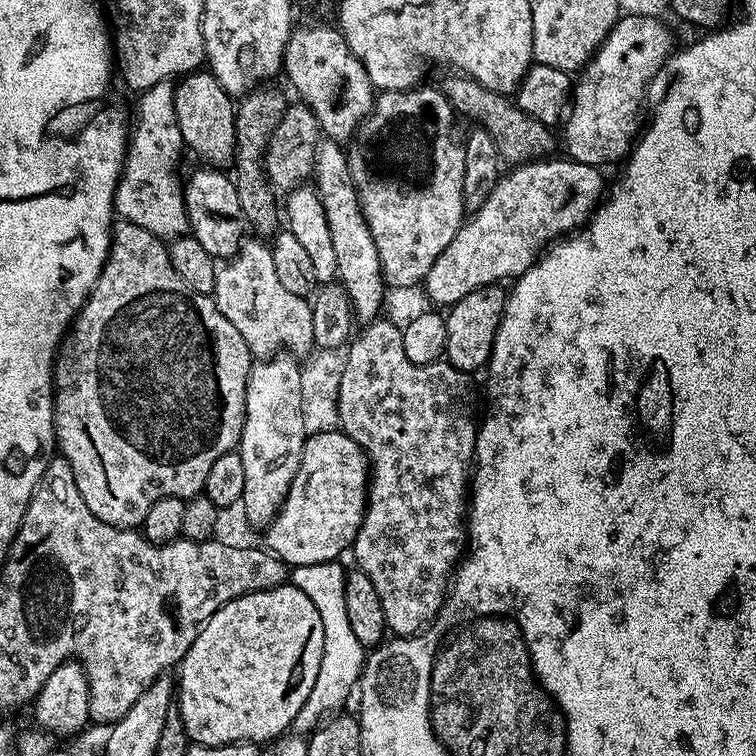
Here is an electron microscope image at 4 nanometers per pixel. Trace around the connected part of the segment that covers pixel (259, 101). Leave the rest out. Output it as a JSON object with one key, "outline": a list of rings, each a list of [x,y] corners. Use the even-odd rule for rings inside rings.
{"outline":[[[260,86],[247,93],[235,105],[236,110],[236,154],[234,157],[234,179],[238,190],[238,202],[244,211],[244,219],[260,232],[272,234],[277,231],[276,199],[277,193],[268,183],[263,171],[264,150],[268,147],[272,132],[278,130],[282,114],[286,114],[290,100],[272,86]],[[241,103],[241,104],[240,104]],[[252,223],[252,224],[251,224]]]}

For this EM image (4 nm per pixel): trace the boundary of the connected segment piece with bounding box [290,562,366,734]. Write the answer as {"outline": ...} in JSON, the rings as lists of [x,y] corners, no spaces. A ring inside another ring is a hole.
{"outline":[[[336,562],[327,564],[298,564],[291,569],[290,583],[295,588],[300,588],[302,594],[314,602],[314,607],[318,609],[318,614],[322,617],[322,638],[324,639],[324,649],[322,650],[322,666],[318,666],[318,678],[314,682],[314,690],[310,690],[310,698],[306,698],[306,706],[298,710],[298,718],[294,718],[291,731],[296,734],[308,734],[313,731],[325,718],[339,713],[340,708],[348,700],[348,695],[353,695],[354,689],[360,683],[360,672],[364,669],[366,659],[365,645],[354,638],[354,629],[350,627],[350,614],[346,610],[346,582],[345,573],[340,572],[341,565]]]}

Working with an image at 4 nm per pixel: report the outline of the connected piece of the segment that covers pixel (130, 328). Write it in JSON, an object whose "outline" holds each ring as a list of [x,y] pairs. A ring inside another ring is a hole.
{"outline":[[[127,222],[117,223],[112,229],[112,244],[108,247],[108,260],[100,271],[100,281],[93,286],[88,300],[80,307],[80,313],[67,329],[54,361],[52,420],[56,424],[58,452],[70,462],[78,494],[82,494],[82,502],[90,506],[90,514],[94,514],[94,518],[102,518],[102,522],[115,528],[136,530],[143,525],[150,506],[154,506],[158,498],[173,496],[187,502],[192,497],[201,495],[206,478],[209,477],[210,466],[240,443],[240,435],[244,429],[246,386],[253,367],[252,351],[248,349],[246,342],[242,342],[242,334],[238,334],[234,325],[220,313],[215,299],[190,290],[190,286],[186,286],[182,278],[178,278],[178,270],[174,270],[170,262],[168,244],[150,230]]]}

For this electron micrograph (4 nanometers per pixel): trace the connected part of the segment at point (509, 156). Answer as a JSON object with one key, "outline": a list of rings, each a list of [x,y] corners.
{"outline":[[[451,74],[438,84],[444,97],[450,102],[453,113],[465,112],[479,127],[484,128],[490,134],[490,138],[496,144],[496,154],[501,161],[509,165],[519,166],[527,164],[529,160],[541,159],[540,148],[552,148],[558,144],[558,140],[552,137],[553,129],[547,124],[538,122],[532,116],[528,116],[505,93],[495,92],[489,88],[483,88],[472,76],[463,74]]]}

